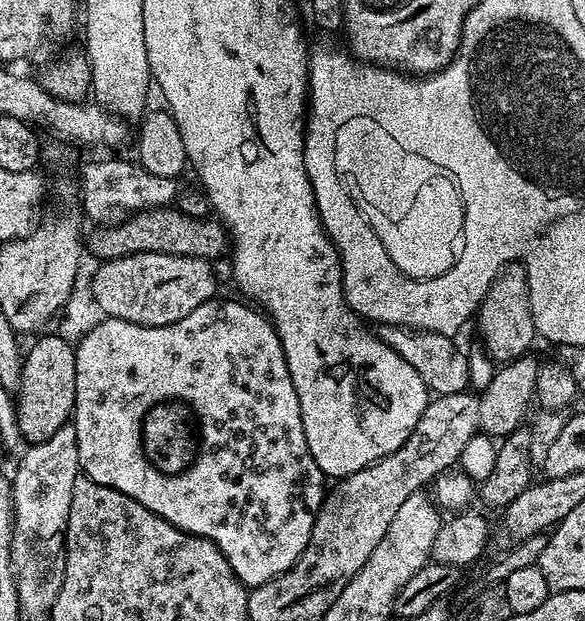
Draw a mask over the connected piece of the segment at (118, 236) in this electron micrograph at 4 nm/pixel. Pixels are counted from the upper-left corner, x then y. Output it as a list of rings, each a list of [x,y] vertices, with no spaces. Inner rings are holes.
[[[173,205],[156,206],[152,210],[140,210],[121,222],[103,225],[88,238],[88,250],[99,260],[123,258],[140,252],[160,252],[174,256],[192,256],[215,260],[228,250],[228,235],[221,221],[213,217],[193,218],[180,212]]]

